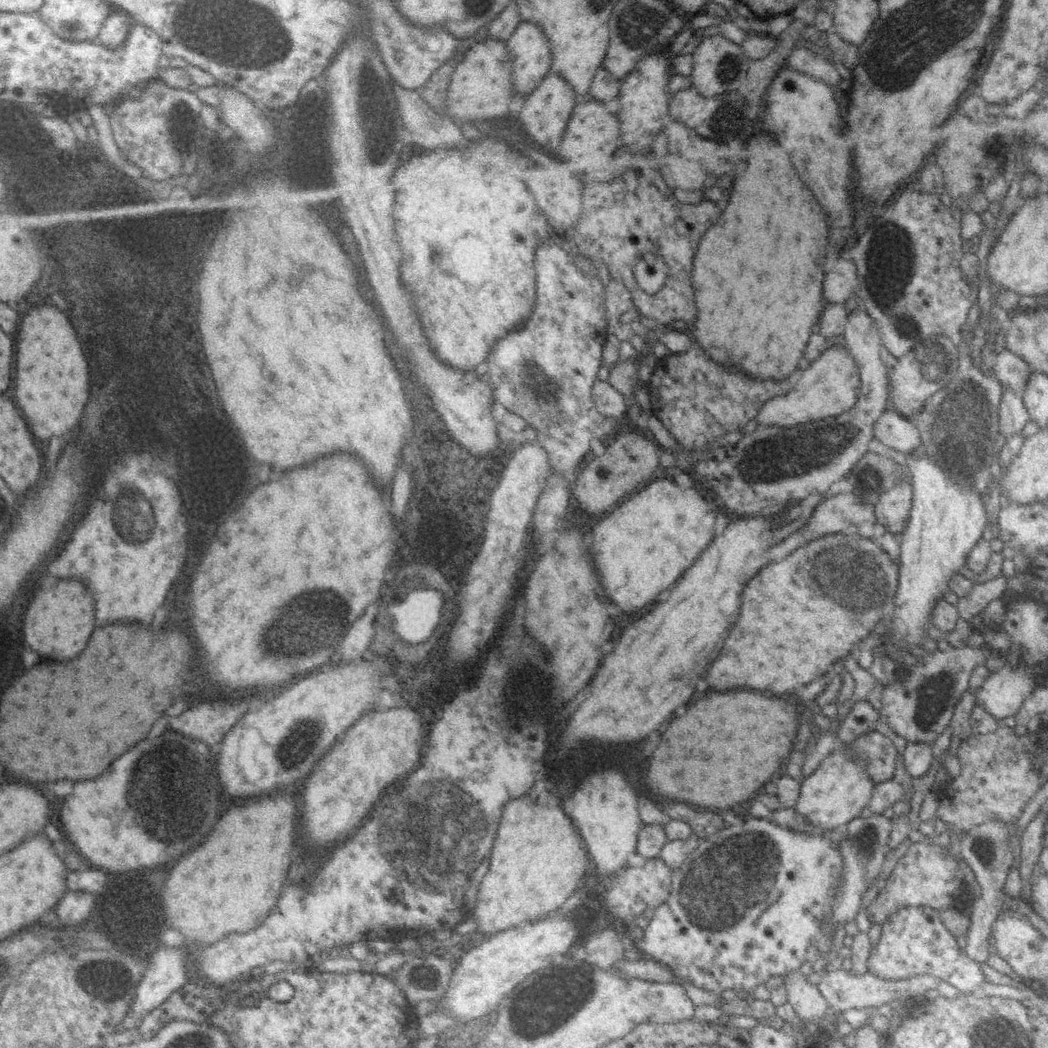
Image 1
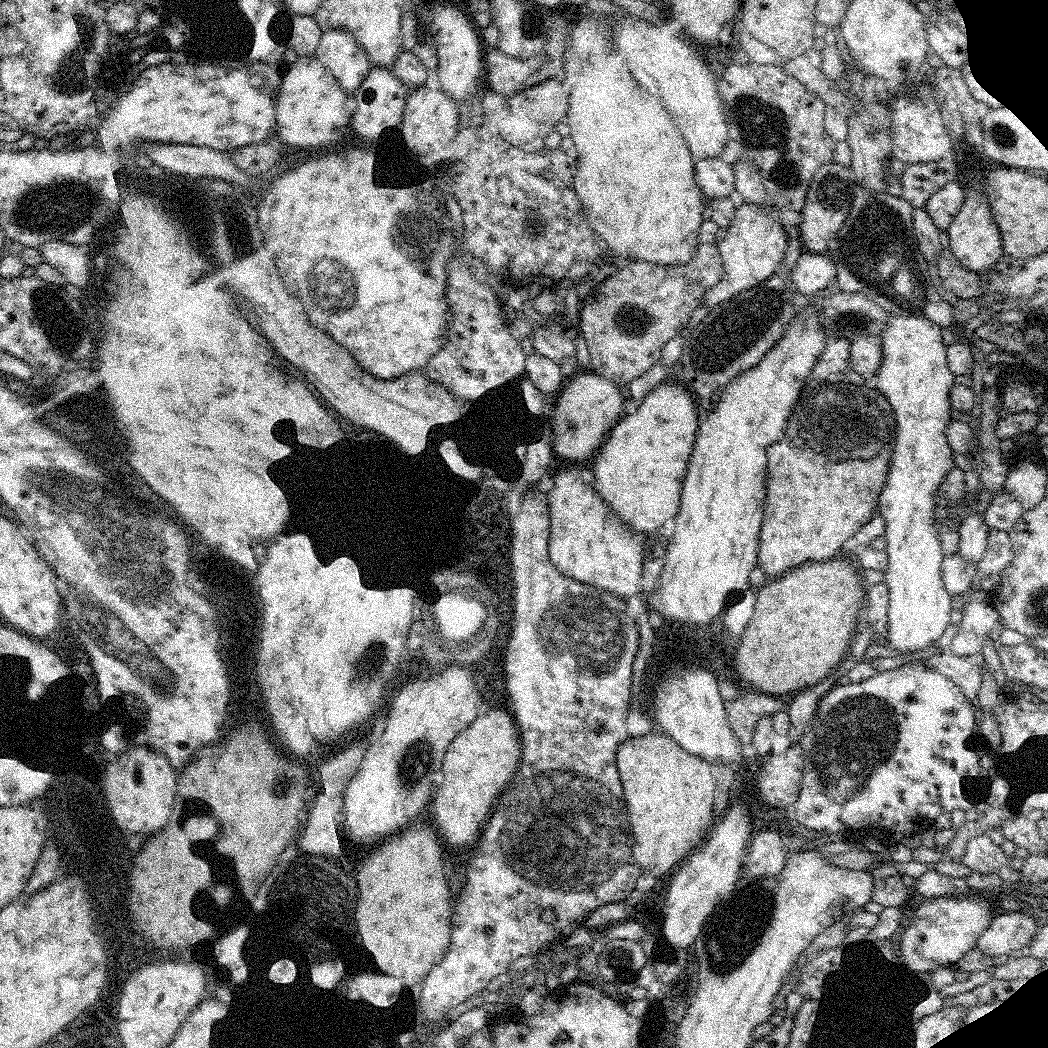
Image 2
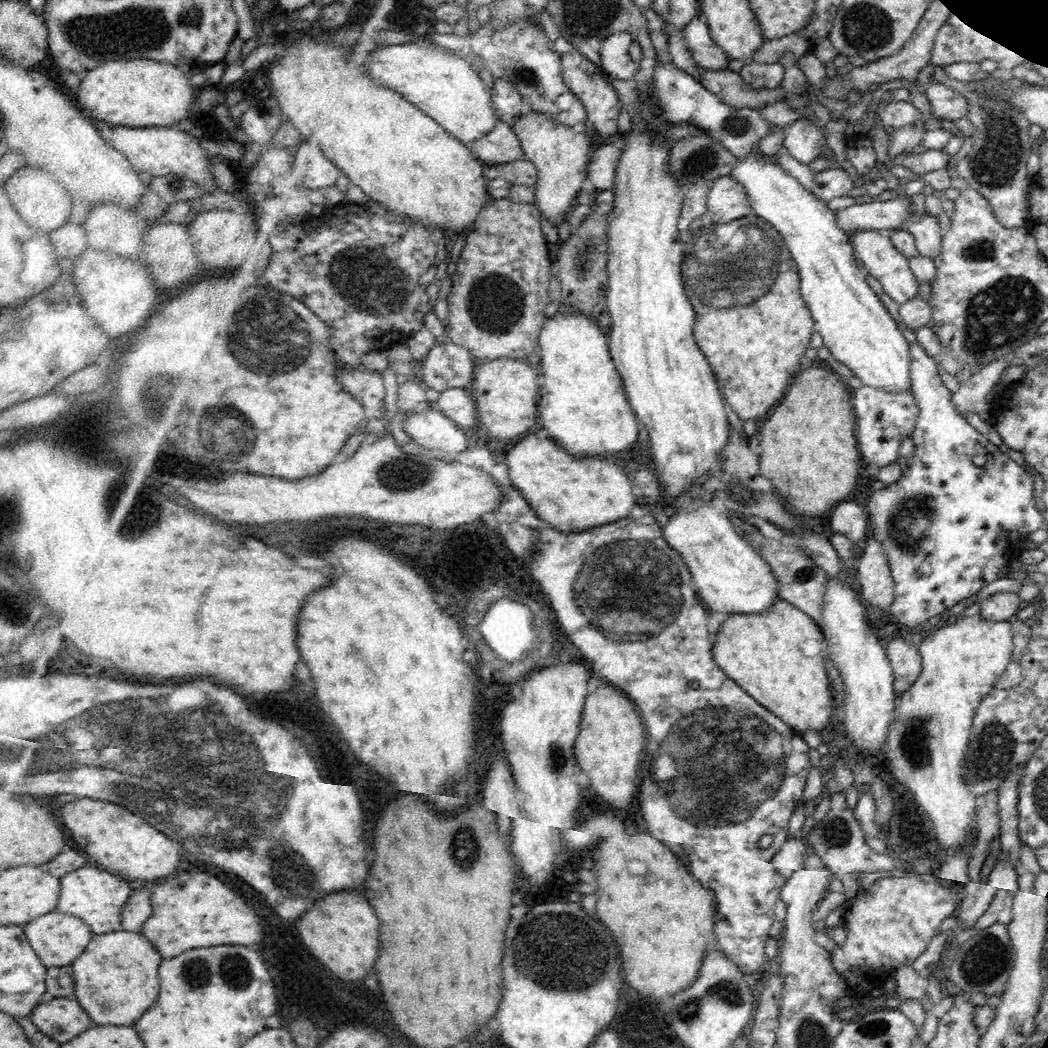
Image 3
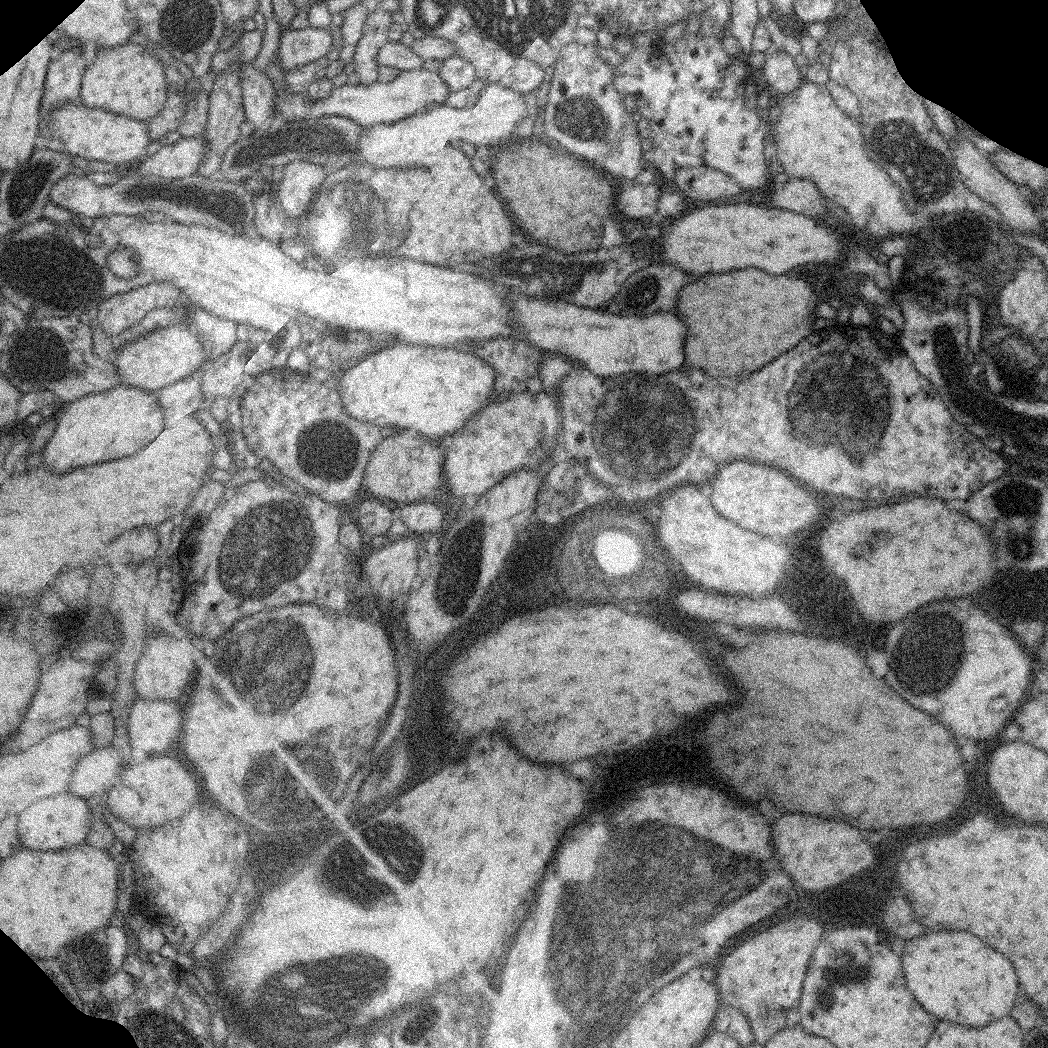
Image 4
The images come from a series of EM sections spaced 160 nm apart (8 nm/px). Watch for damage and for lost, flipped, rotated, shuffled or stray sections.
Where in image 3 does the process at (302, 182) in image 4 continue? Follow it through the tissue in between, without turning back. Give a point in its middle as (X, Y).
(729, 203)

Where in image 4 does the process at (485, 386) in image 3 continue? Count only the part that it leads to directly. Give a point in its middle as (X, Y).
(403, 468)

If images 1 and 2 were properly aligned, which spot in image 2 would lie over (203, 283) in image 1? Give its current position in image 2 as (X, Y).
(138, 446)

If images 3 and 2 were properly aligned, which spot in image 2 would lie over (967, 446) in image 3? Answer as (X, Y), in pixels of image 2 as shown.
(943, 700)

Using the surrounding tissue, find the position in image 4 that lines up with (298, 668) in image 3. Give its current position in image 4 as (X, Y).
(592, 762)

